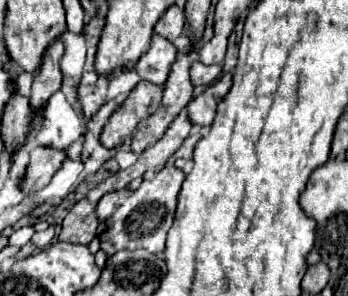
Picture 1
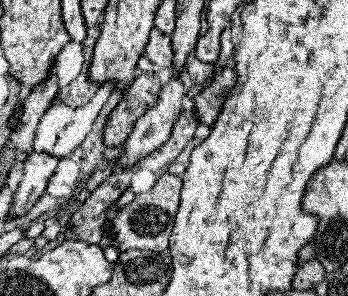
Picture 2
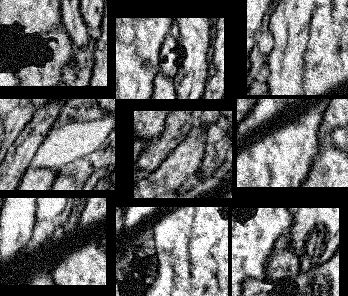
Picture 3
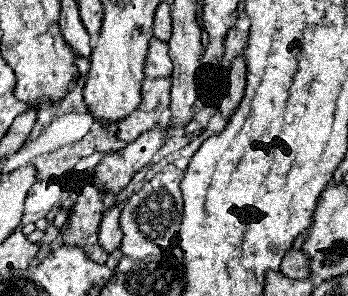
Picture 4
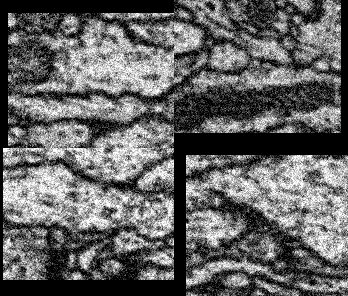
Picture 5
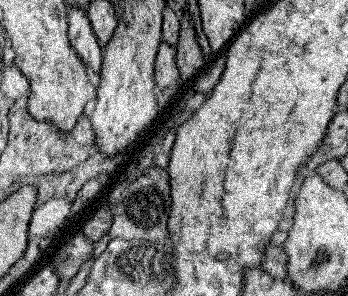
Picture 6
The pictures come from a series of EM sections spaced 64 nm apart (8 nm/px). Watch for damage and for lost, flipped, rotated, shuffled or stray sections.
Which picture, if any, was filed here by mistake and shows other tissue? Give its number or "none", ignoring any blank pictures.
5

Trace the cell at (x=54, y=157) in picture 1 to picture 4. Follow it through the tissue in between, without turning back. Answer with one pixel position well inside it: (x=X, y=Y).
(x=0, y=220)

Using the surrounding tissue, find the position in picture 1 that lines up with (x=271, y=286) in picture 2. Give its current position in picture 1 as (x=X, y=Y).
(x=276, y=287)

